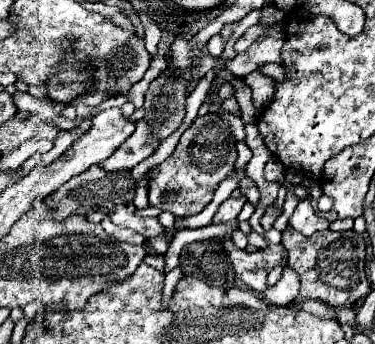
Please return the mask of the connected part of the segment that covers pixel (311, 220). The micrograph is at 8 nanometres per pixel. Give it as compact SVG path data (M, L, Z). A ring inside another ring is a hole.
M305 199L305 201L301 201L297 205L297 209L293 211L293 215L289 217L289 227L293 227L295 231L299 231L305 237L311 237L317 231L327 229L329 221L323 219L323 217L319 217L315 213L315 209L313 209L313 203L309 199Z

